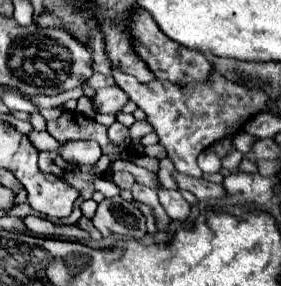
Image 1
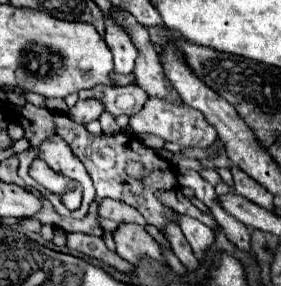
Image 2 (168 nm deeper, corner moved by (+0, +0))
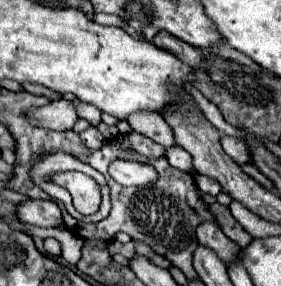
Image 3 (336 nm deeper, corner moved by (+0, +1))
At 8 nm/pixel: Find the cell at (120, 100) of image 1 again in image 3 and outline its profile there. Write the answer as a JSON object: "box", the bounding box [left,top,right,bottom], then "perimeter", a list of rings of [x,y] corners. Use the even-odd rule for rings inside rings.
{"box":[25,99,79,131],"perimeter":[[[65,99],[51,101],[43,107],[31,107],[25,115],[37,127],[47,127],[47,129],[53,129],[53,131],[67,131],[79,119],[77,113],[75,113],[73,103],[65,101]]]}

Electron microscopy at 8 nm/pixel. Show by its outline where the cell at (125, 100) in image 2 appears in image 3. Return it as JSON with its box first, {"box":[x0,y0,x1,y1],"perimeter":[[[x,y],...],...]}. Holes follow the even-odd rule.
{"box":[129,111,177,147],"perimeter":[[[141,111],[141,113],[137,113],[137,115],[131,115],[129,125],[131,125],[131,129],[147,135],[149,139],[153,139],[155,143],[159,143],[159,145],[163,145],[163,147],[173,147],[173,145],[177,145],[171,127],[165,123],[165,119],[163,119],[159,113],[149,115],[147,111]]]}

